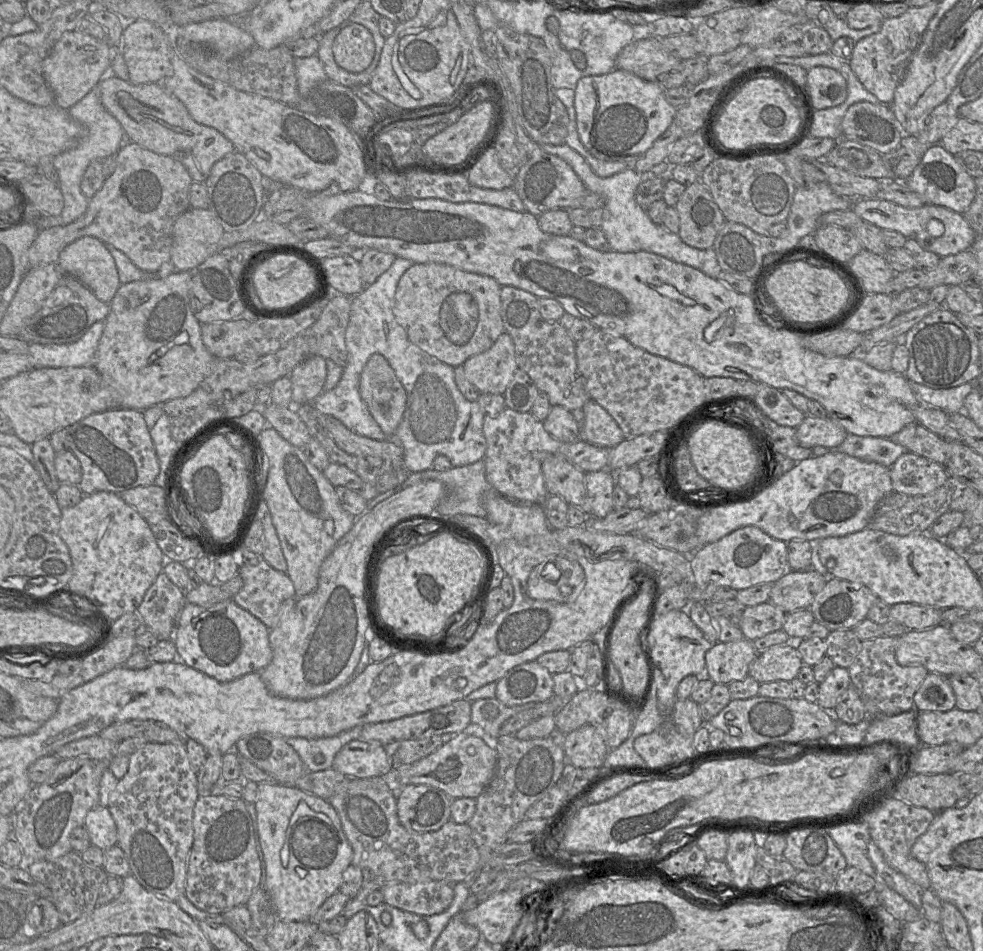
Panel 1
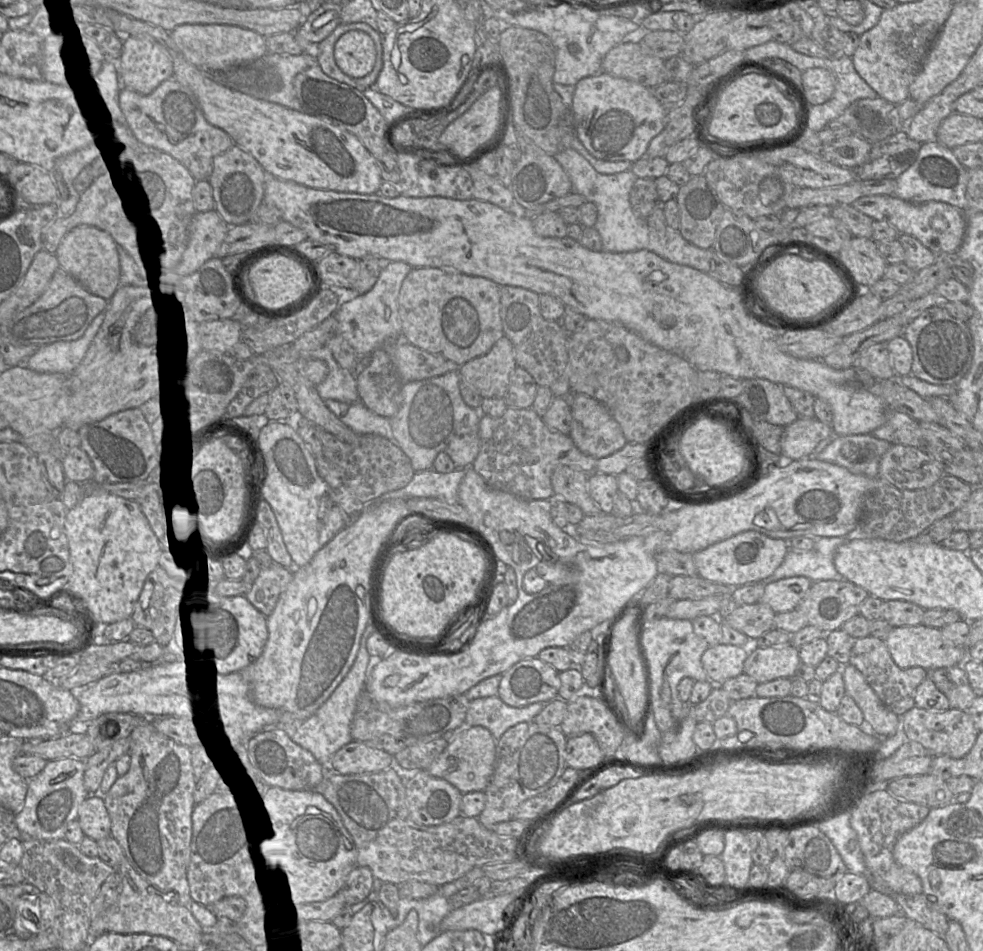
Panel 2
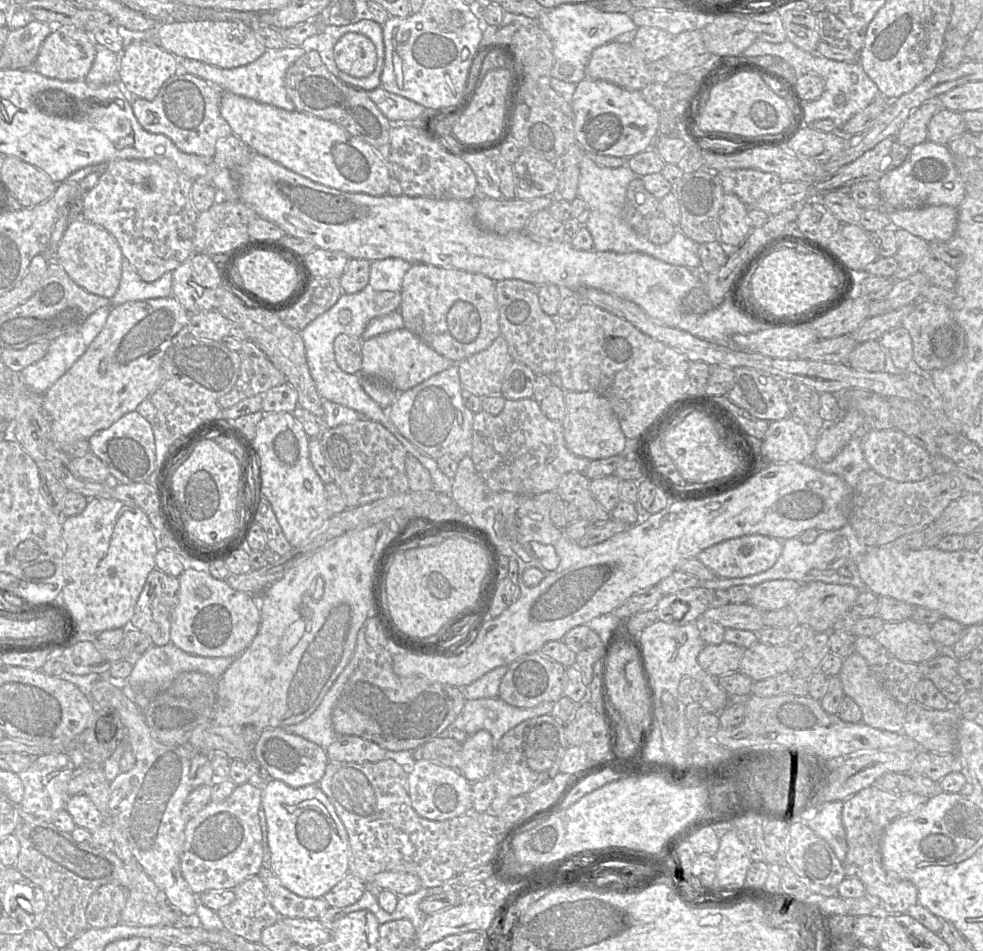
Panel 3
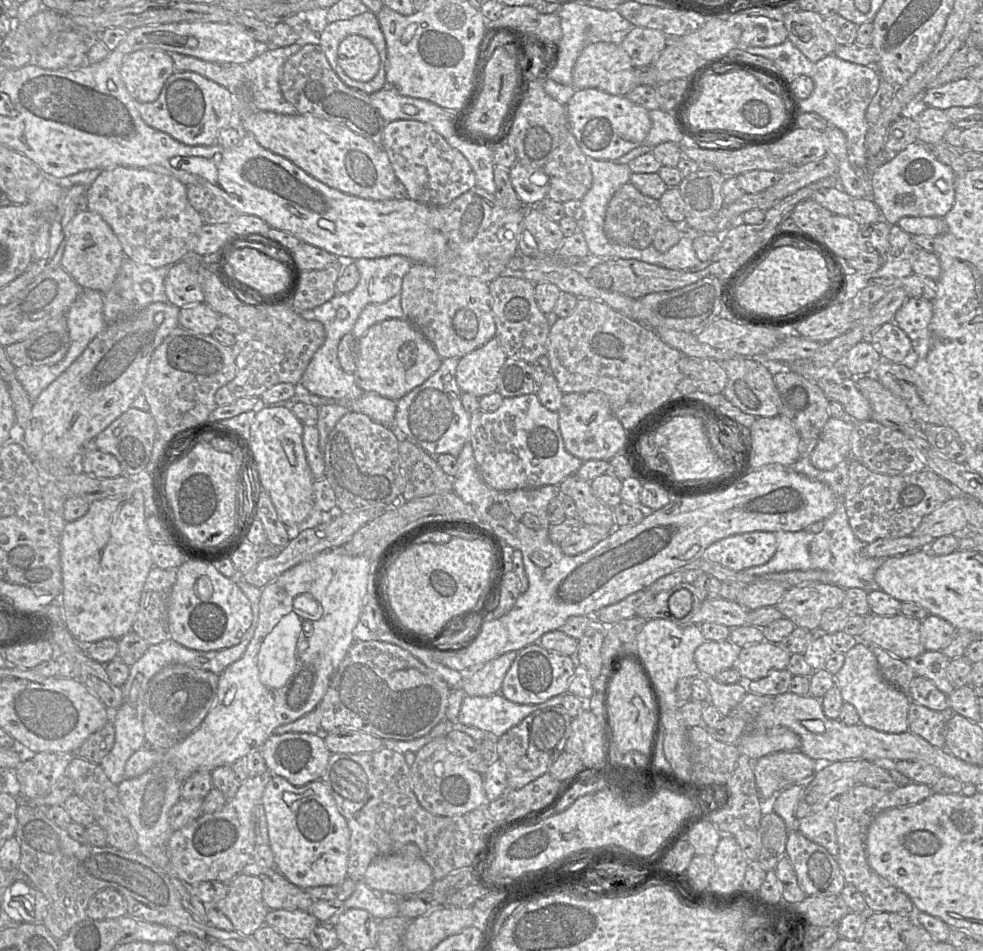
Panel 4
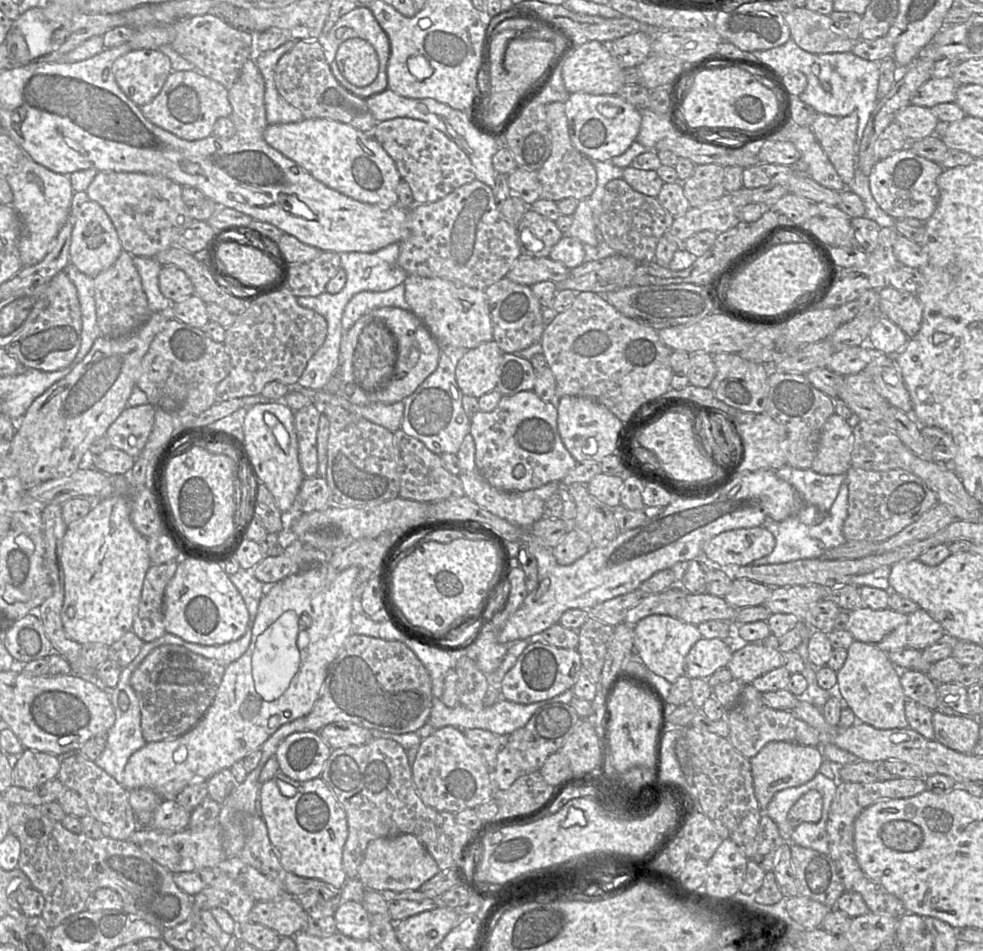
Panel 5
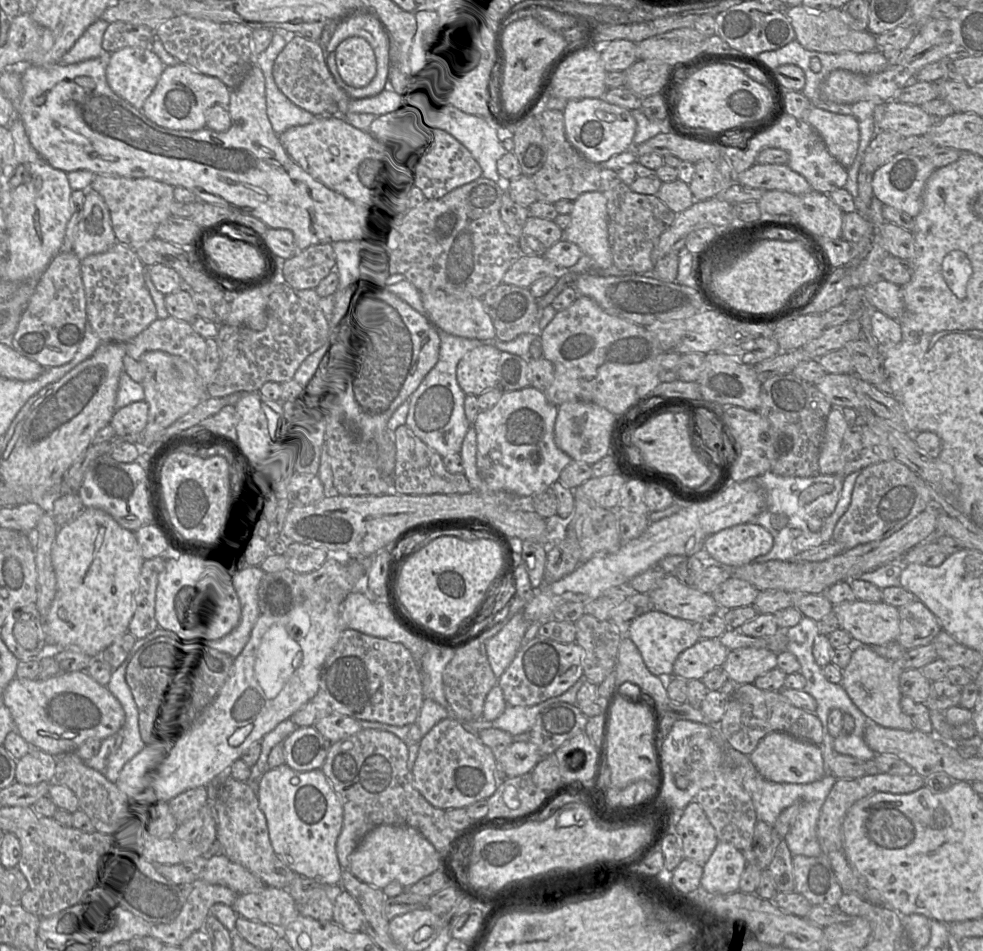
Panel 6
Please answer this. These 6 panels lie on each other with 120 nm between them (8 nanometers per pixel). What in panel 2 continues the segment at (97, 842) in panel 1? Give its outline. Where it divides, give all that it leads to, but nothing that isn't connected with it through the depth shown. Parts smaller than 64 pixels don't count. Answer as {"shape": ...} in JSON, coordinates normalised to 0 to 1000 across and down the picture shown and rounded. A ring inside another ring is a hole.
{"shape":[[[93,835],[81,845],[78,862],[85,878],[97,884],[113,878],[113,862],[103,835]]]}

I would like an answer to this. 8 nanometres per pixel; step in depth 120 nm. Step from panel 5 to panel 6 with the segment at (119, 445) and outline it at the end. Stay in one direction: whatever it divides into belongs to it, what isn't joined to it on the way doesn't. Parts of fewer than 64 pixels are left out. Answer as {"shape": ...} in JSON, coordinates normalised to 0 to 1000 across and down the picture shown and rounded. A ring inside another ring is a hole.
{"shape":[[[148,421],[135,423],[119,430],[112,447],[118,457],[142,457],[151,445],[152,426]]]}

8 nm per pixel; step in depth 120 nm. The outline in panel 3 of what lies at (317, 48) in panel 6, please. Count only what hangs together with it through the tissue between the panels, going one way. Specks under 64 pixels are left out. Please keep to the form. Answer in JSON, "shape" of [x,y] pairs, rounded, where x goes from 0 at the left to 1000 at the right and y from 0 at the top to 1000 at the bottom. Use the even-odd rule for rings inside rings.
{"shape":[[[322,53],[311,55],[296,67],[289,84],[292,100],[301,116],[316,119],[346,131],[358,143],[376,151],[389,168],[396,174],[397,127],[377,106],[372,96],[349,87],[337,78]]]}

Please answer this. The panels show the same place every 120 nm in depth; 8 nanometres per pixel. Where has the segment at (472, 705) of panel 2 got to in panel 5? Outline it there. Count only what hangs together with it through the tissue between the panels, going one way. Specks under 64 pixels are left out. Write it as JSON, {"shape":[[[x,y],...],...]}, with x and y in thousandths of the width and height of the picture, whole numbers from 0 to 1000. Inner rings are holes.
{"shape":[[[458,703],[453,712],[452,727],[449,735],[440,733],[435,760],[438,761],[442,767],[460,763],[469,768],[492,767],[503,771],[504,773],[519,773],[526,767],[533,764],[542,751],[551,742],[565,738],[580,741],[581,736],[584,734],[583,726],[579,725],[558,736],[552,736],[539,740],[529,740],[515,735],[508,735],[499,742],[493,742],[488,747],[479,747],[466,740],[464,722],[465,715],[466,711],[463,703]]]}

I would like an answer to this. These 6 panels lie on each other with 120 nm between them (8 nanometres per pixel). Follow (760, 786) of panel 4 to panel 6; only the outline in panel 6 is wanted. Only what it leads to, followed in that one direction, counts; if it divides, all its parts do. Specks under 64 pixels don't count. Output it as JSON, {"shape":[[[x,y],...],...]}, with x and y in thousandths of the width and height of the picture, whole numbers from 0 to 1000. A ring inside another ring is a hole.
{"shape":[[[800,770],[779,773],[762,796],[776,818],[789,823],[826,823],[840,815],[835,784],[815,779]]]}

